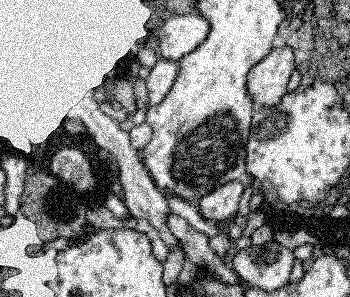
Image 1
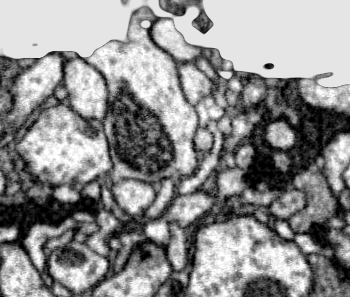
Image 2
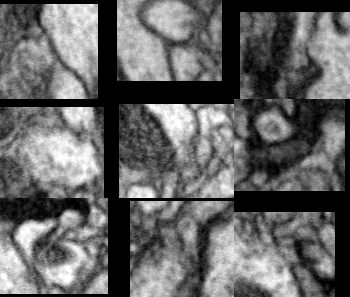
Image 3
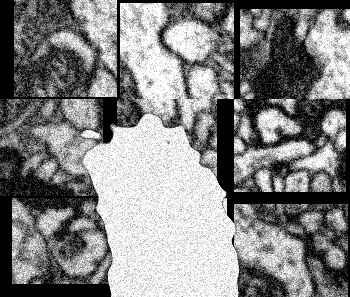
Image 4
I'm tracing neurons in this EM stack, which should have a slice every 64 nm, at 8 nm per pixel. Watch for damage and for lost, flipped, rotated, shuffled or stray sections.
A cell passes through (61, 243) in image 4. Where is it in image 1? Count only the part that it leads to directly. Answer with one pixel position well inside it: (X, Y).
(269, 268)

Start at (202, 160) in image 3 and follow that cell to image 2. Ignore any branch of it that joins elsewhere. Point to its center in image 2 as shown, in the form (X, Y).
(204, 140)

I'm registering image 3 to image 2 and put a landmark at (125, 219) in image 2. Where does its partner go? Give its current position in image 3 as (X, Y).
(138, 222)

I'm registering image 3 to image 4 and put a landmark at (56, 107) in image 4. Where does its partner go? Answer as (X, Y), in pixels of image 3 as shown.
(57, 116)

